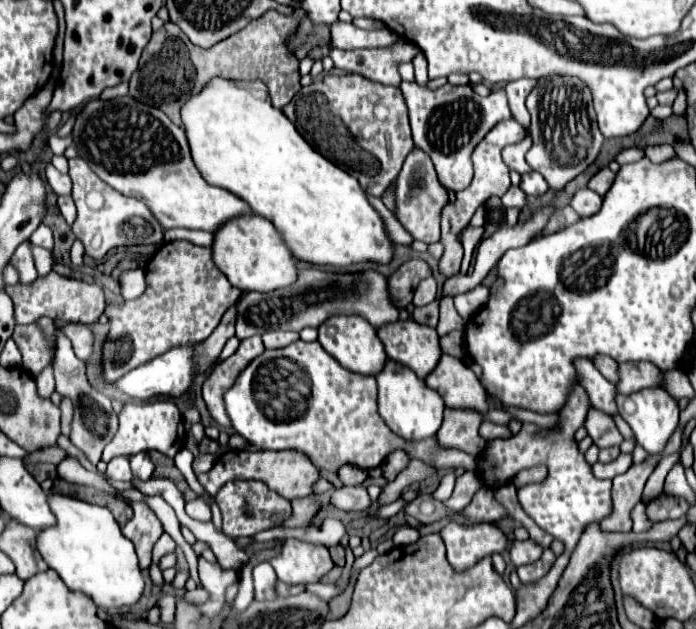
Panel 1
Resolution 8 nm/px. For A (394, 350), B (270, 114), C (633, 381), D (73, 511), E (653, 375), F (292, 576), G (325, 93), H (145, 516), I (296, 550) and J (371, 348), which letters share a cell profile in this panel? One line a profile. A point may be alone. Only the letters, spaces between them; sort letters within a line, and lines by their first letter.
A
B
C E
D
F I
G
H
J

